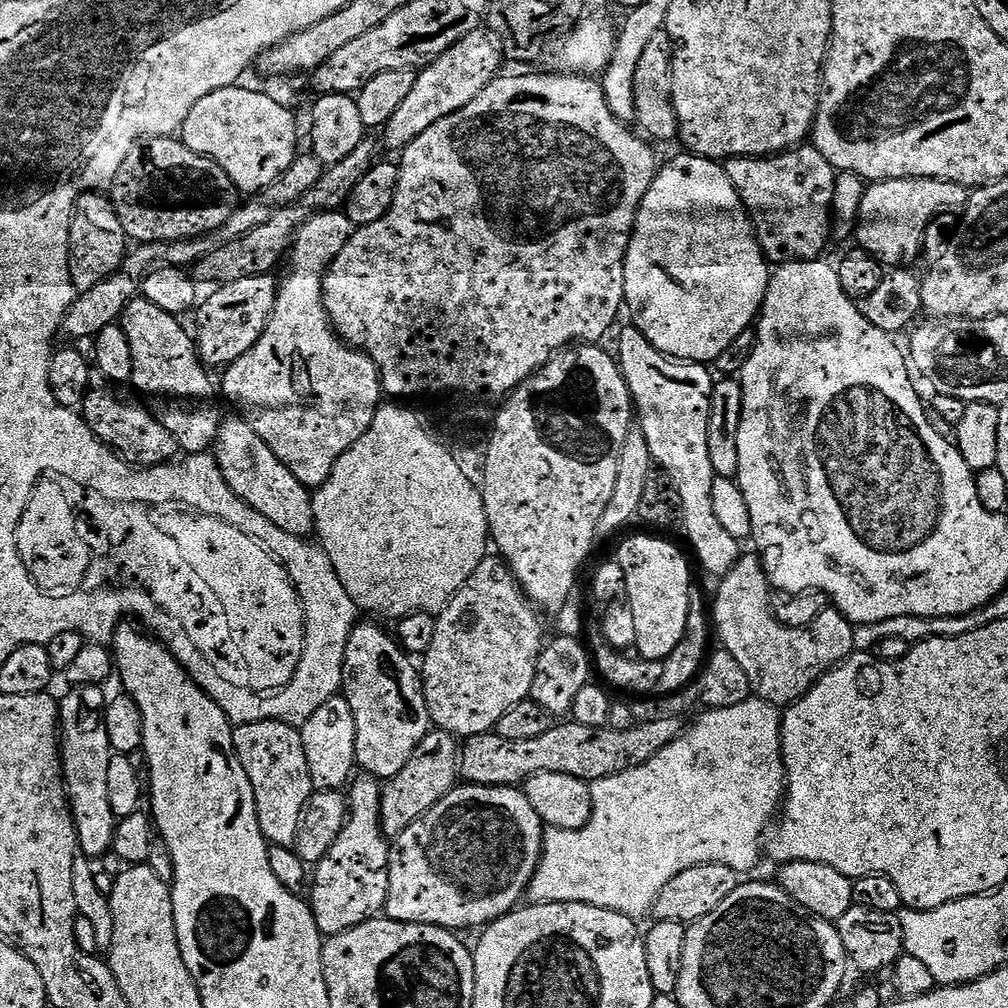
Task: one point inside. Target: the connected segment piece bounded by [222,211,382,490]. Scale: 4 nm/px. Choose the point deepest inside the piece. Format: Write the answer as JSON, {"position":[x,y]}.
{"position":[310,397]}

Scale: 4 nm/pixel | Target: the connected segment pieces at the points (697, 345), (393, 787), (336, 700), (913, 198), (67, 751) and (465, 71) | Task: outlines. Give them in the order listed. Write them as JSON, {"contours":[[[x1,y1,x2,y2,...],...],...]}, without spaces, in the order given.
{"contours":[[[683,155,674,157,665,168,663,165,657,171,650,190,646,190,640,203,624,259,624,308,627,315,628,312,632,315,631,323,634,327,654,345,662,356,677,362,707,365,709,362,715,362,739,336,745,335,753,327,754,321,760,314,764,291,768,288,770,264,764,259,764,253,760,250,760,243,756,240,748,214,744,211,744,203,734,190,730,178,724,173,723,167,717,161,707,160,704,156]],[[429,730,422,738,422,742,416,747,416,754,394,774,391,780,383,785,380,794,380,831,385,837,395,838,402,834,413,824,419,816,425,816,435,804,444,797,447,792,451,792,458,784,458,740,457,737,450,735,448,732,439,730]],[[337,694,314,710,309,720,299,729,302,738,302,750,306,754,306,766,310,770,312,787,316,790,340,790,353,779,356,762,356,723,350,706,344,700,343,695]],[[881,180,871,183,867,188,869,189,863,194,858,206,857,245,861,251,867,252,872,259,886,268,901,265,898,263,917,248,934,216,963,209,970,195,969,189,961,184,947,184,945,180]],[[82,684,67,689,69,692,58,700,58,743,60,746,60,766,64,777,64,791,68,793,68,806,72,809,72,820,76,823,78,848,85,857,100,856,112,846,112,835,116,833,117,817,112,814,108,797,108,771,112,765,113,751,110,738,106,734,104,709,106,695,104,688,94,684]],[[477,30,466,34,466,38,450,46,450,50,446,50,438,59,419,69,414,90,410,90,402,106,394,110,394,118,390,118,390,122,382,129,385,146,403,150,410,142,414,142,414,138,418,138,418,134,426,134,434,122,442,122,442,118,474,102,474,98,478,98,478,94,482,94,482,90,486,90,488,83,496,79,501,71,500,60,502,52,497,41,487,31]]]}

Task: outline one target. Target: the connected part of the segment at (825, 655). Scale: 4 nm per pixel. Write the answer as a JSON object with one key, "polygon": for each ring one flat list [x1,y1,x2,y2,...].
{"polygon":[[756,554,741,555,740,560,724,576,719,577,716,588,716,597,710,600,710,624,714,629,714,636,720,639,719,647,725,652,734,654,734,662,746,670,746,678,750,682,753,693,759,699,777,706,787,706,807,696,808,691,816,681,824,677,833,668,844,663,853,655,856,644,856,636,852,621,836,611,835,607,828,607,810,626,805,628,791,628,782,626,772,617,772,610,767,602,770,595,768,575,764,572,764,565,760,563,760,557]]}

